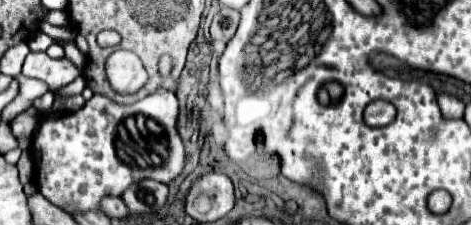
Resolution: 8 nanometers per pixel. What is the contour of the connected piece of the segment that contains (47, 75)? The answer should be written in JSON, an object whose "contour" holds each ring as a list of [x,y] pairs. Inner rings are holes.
{"contour":[[[29,52],[23,64],[23,74],[43,80],[49,90],[59,90],[79,76],[77,66],[69,58],[53,60],[45,52]]]}

